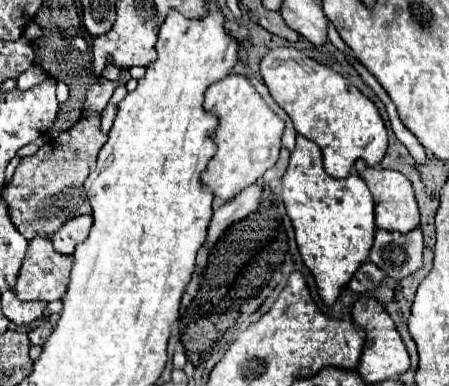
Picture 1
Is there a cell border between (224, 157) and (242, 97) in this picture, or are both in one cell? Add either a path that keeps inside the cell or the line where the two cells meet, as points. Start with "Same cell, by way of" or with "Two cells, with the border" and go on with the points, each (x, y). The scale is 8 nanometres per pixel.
Same cell, by way of (231, 157)

